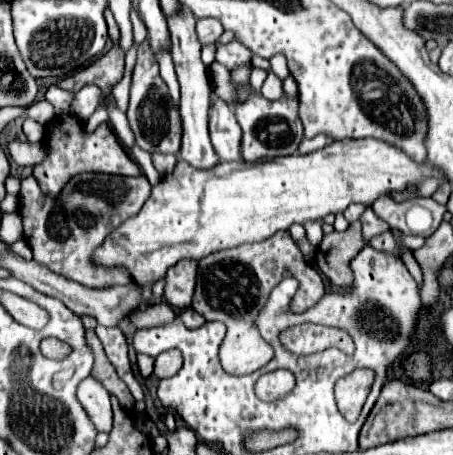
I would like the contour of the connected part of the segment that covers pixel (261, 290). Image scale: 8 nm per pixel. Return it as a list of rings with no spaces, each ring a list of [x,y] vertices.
[[[277,232],[269,240],[257,244],[241,244],[235,248],[219,250],[199,260],[193,308],[205,320],[219,320],[227,326],[227,336],[219,348],[219,358],[221,366],[229,374],[251,374],[273,358],[273,348],[261,338],[259,330],[255,328],[255,318],[265,306],[267,296],[275,288],[277,280],[281,280],[283,276],[293,276],[295,280],[299,280],[303,302],[307,308],[311,308],[315,300],[319,300],[325,292],[321,276],[313,266],[305,262],[289,232]]]

